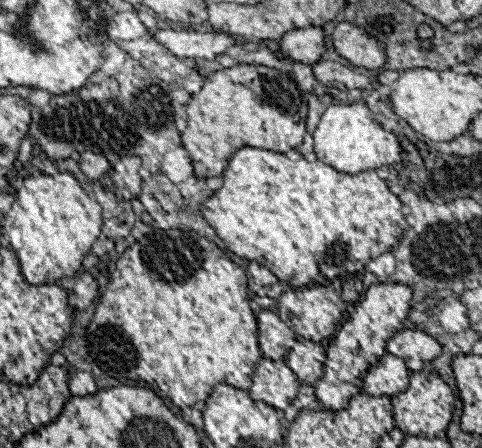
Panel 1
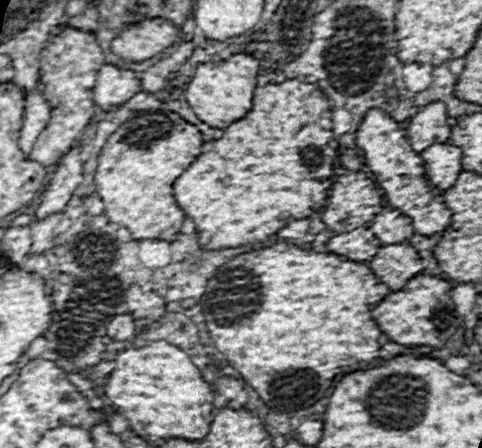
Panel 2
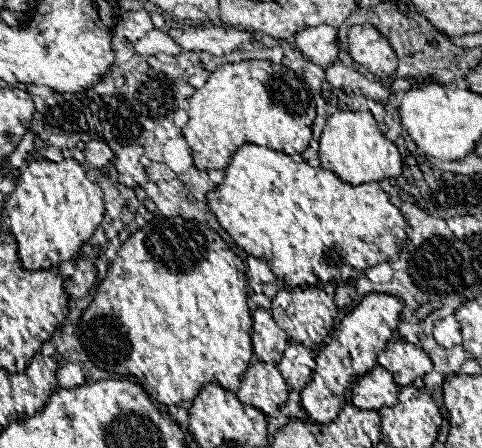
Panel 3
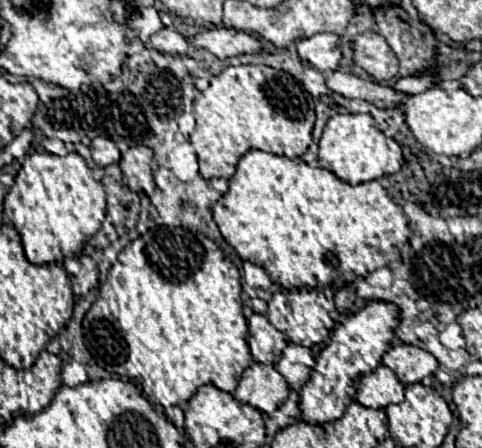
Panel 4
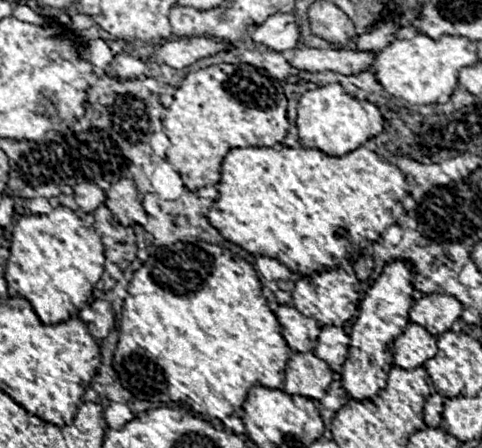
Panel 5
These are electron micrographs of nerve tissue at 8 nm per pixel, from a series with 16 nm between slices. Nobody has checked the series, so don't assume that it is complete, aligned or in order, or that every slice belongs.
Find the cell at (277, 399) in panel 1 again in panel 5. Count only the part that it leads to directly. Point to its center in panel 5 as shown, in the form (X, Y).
(307, 375)

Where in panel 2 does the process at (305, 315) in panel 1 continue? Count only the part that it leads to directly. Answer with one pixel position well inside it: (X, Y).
(353, 202)

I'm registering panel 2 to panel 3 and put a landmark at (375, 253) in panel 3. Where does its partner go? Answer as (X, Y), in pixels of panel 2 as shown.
(321, 118)

